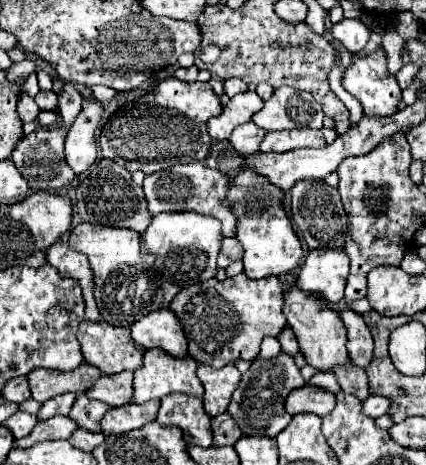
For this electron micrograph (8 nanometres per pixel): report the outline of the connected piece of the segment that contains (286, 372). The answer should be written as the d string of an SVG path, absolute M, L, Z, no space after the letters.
M281 352L275 360L257 358L253 360L251 368L241 376L241 384L233 392L233 400L227 412L235 418L243 434L275 438L291 422L291 414L287 414L283 408L287 394L295 388L301 388L303 384L305 380L301 376L301 370L297 368L295 360L289 354Z

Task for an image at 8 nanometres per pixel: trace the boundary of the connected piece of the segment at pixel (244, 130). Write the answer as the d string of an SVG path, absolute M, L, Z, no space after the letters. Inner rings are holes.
M247 122L247 124L243 124L243 126L239 126L239 128L233 130L229 142L241 154L243 152L245 154L255 154L259 150L259 144L261 144L263 136L265 136L265 130L257 128L253 122Z

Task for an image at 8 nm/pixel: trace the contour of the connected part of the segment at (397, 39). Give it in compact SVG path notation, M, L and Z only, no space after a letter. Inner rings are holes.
M397 31L386 33L382 38L382 47L387 55L388 71L395 75L402 68L403 40Z

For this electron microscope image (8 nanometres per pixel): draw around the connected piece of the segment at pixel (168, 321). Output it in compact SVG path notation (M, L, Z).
M169 306L151 312L131 326L131 336L141 348L161 348L173 358L187 356L187 340Z

